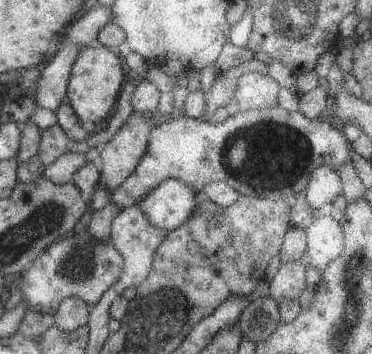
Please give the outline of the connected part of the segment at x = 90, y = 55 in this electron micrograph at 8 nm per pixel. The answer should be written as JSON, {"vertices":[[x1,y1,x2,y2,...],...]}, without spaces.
{"vertices":[[101,46,81,48,71,66,71,76,69,76,69,84,67,84,69,104,61,104,55,112,57,126,61,128,61,132,71,142,85,140,87,132,81,130,81,122,89,120,89,122,97,124,97,128,101,124,105,124,105,120,109,120,115,110,117,96,119,96,123,84,125,84,125,74,123,74,123,64,121,64,121,58,117,56,117,52,101,48]]}

